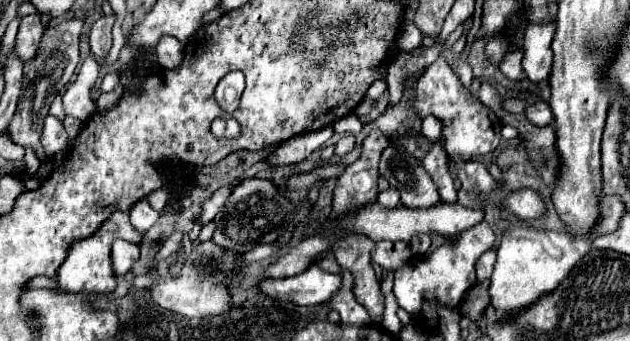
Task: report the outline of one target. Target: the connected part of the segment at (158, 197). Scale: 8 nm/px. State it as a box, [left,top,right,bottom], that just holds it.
[148,188,168,212]

